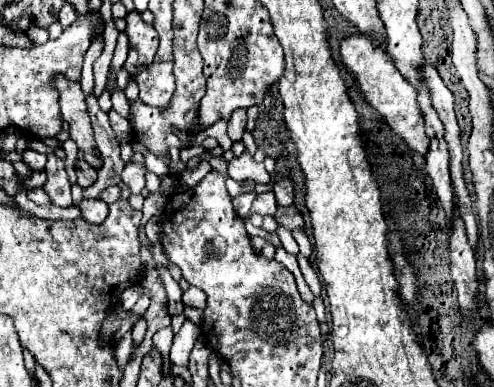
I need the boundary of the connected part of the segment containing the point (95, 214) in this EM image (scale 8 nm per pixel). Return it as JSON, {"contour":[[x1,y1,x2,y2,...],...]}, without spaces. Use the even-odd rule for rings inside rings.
{"contour":[[82,199,78,205,82,211,82,217,90,223,102,223,108,217,108,205,102,199]]}

